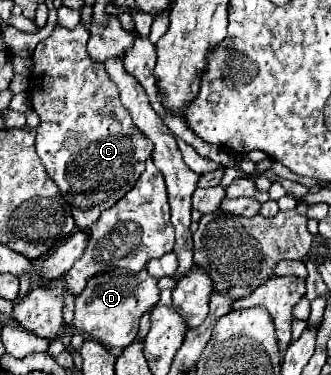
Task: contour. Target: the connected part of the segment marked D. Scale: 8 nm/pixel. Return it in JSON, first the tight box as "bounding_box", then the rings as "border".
{"bounding_box":[73,270,159,348],"border":[[[109,270],[89,280],[87,288],[81,292],[81,296],[75,298],[75,318],[73,326],[79,330],[85,338],[93,338],[101,342],[107,348],[129,346],[137,332],[139,332],[139,320],[141,316],[153,308],[159,302],[159,286],[153,276],[149,276],[147,270],[141,270],[137,274],[129,270]]]}

